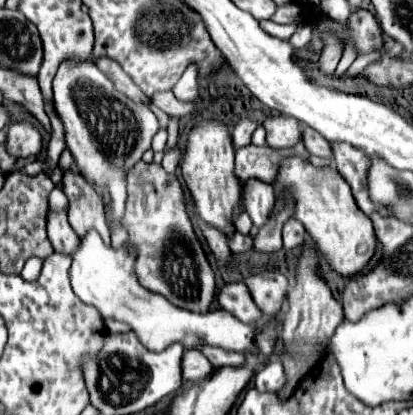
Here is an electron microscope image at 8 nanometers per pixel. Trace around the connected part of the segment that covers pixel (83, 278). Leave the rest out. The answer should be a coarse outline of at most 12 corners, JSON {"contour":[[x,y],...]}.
{"contour":[[96,231],[71,253],[75,295],[163,351],[255,351],[257,325],[145,291],[135,251]]}

